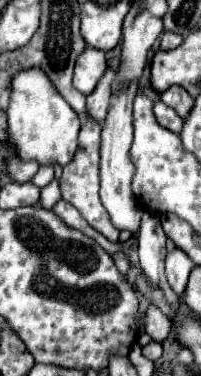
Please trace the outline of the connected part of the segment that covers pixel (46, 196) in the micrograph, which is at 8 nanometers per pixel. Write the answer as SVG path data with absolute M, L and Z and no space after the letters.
M59 165L54 166L54 180L48 186L41 189L40 200L42 207L51 210L53 206L61 199L59 179L63 168Z

